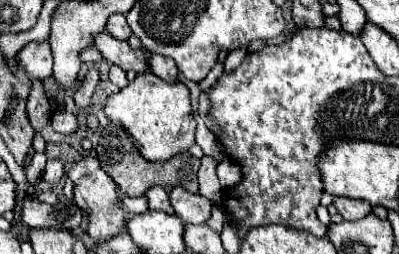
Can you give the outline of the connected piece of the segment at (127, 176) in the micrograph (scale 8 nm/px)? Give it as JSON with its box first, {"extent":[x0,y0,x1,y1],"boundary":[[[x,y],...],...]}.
{"extent":[96,122,200,198],"boundary":[[[110,122],[102,128],[102,136],[96,146],[96,156],[98,156],[100,164],[104,166],[104,172],[108,172],[108,176],[114,178],[120,192],[130,198],[142,196],[148,188],[158,186],[158,184],[164,186],[166,190],[170,190],[174,186],[184,186],[190,192],[198,192],[198,178],[196,178],[196,172],[200,166],[198,158],[194,158],[190,152],[180,152],[166,162],[148,162],[146,158],[140,156],[140,152],[132,144],[130,136],[114,122]]]}

